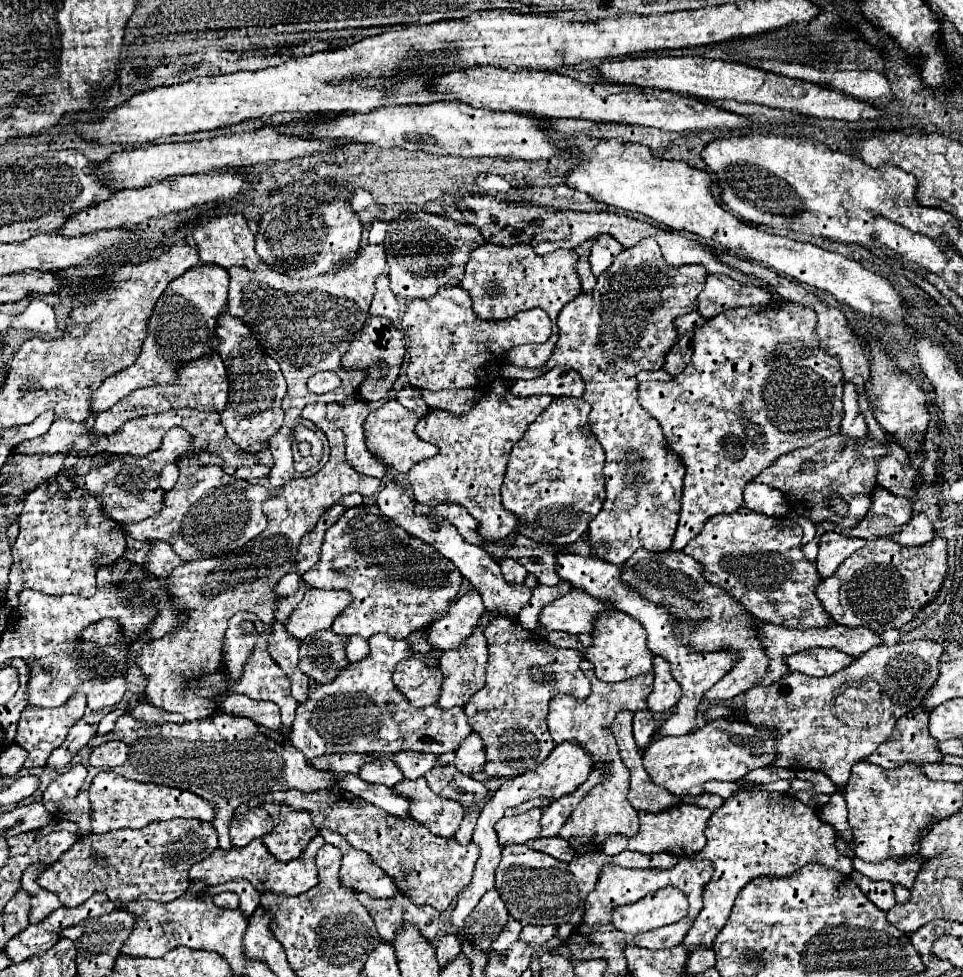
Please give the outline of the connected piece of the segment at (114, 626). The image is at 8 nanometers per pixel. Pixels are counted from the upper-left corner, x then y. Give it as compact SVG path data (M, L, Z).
M104 618L100 620L98 624L92 624L92 626L86 626L86 630L80 634L80 638L84 638L86 642L90 640L96 640L96 644L100 646L106 646L106 644L116 644L120 642L120 624L114 622L112 618Z

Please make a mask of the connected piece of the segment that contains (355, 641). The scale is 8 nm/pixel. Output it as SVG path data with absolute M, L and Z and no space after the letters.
M350 636L348 644L346 644L346 652L348 652L350 662L358 662L368 656L368 642L360 636Z

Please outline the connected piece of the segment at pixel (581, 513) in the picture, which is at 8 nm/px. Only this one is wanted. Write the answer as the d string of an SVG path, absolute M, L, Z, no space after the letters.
M556 398L526 430L522 440L512 448L506 478L502 484L502 506L520 520L520 534L544 544L574 544L586 530L590 520L600 512L606 498L602 476L604 450L588 426L592 406L580 398Z

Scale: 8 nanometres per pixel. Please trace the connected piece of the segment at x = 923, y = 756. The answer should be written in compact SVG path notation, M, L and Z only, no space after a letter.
M916 708L898 718L892 738L880 744L878 750L872 752L866 760L882 768L896 768L904 762L938 762L942 758L942 752L936 748L938 740L928 732L928 716L928 710Z

